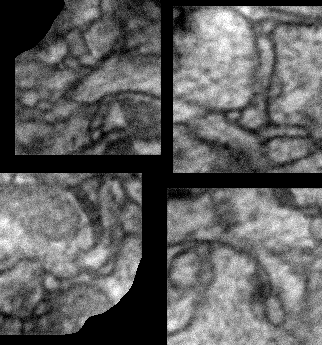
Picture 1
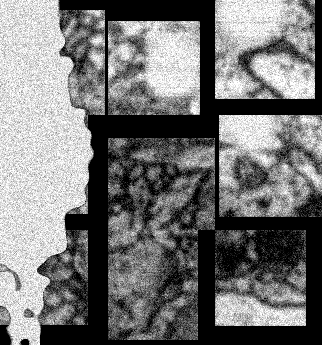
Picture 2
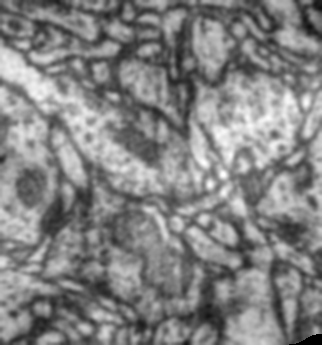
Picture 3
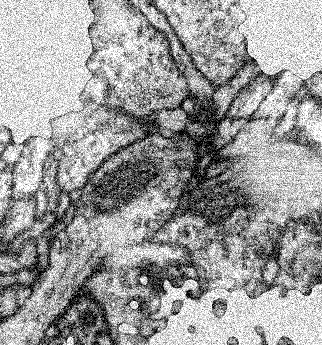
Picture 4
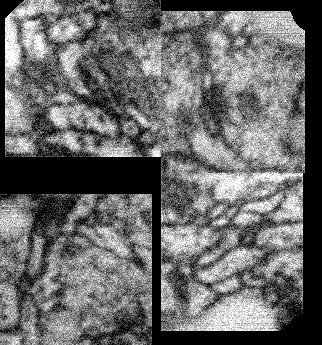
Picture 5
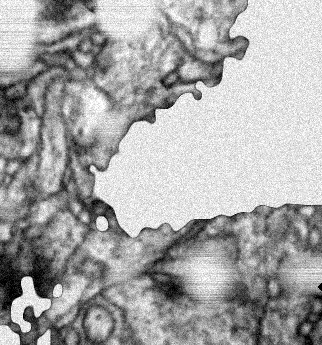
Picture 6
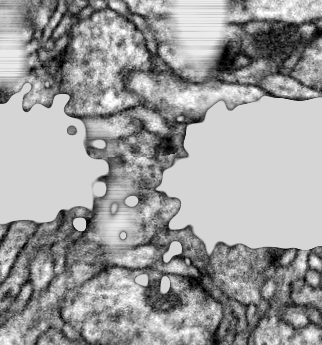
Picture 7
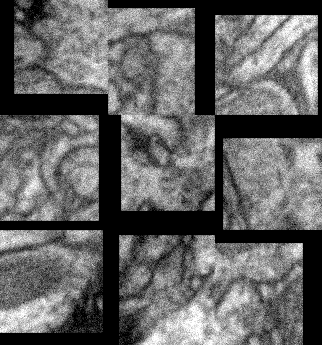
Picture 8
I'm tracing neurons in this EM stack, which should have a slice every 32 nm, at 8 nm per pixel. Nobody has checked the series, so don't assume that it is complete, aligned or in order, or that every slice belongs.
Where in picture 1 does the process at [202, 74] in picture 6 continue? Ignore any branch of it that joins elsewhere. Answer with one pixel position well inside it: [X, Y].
[254, 119]

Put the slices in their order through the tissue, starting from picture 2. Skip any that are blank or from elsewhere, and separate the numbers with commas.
2, 7, 3, 5, 4, 8, 1, 6

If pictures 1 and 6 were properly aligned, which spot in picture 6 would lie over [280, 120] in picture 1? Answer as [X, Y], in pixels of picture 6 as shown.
[213, 58]

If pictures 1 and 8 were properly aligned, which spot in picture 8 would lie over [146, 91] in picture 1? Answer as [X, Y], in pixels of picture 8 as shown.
[20, 245]

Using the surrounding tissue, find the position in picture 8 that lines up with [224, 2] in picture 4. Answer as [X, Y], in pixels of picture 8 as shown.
[277, 161]

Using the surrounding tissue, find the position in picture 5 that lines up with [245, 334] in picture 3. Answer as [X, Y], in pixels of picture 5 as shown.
[10, 56]

